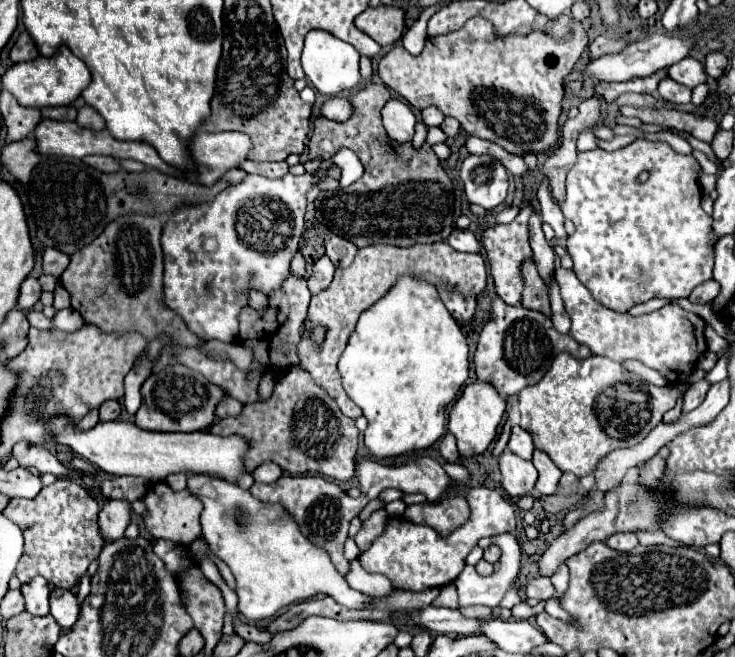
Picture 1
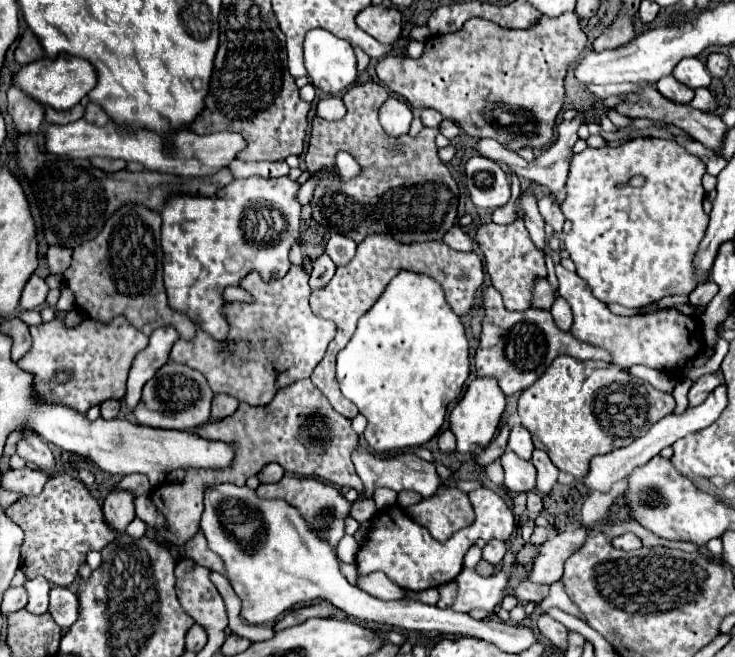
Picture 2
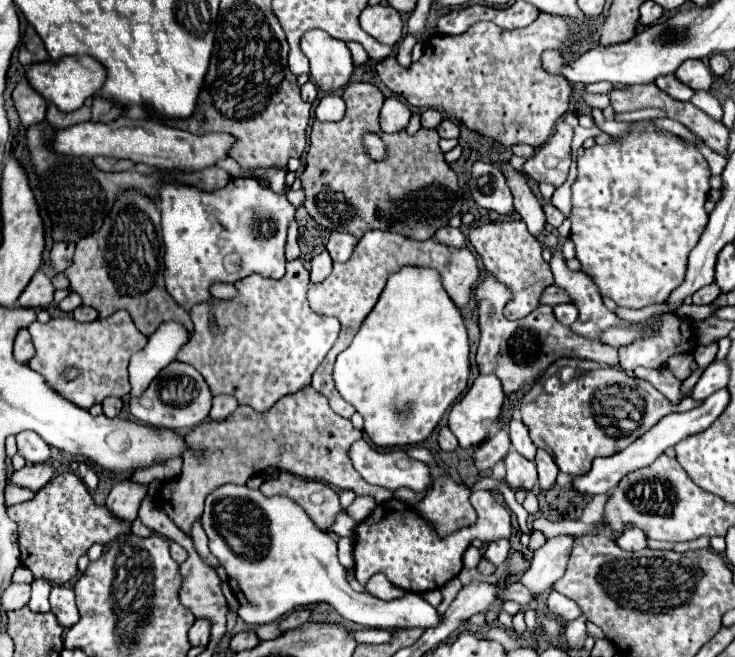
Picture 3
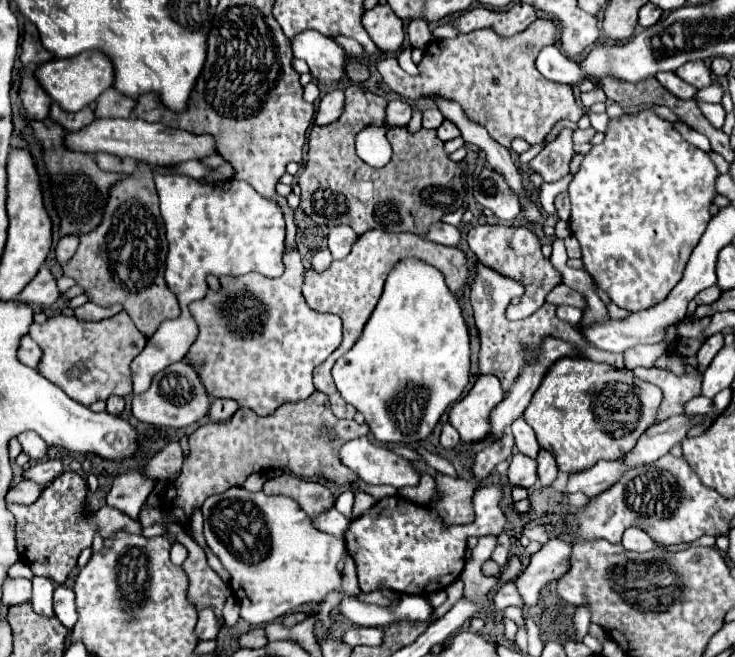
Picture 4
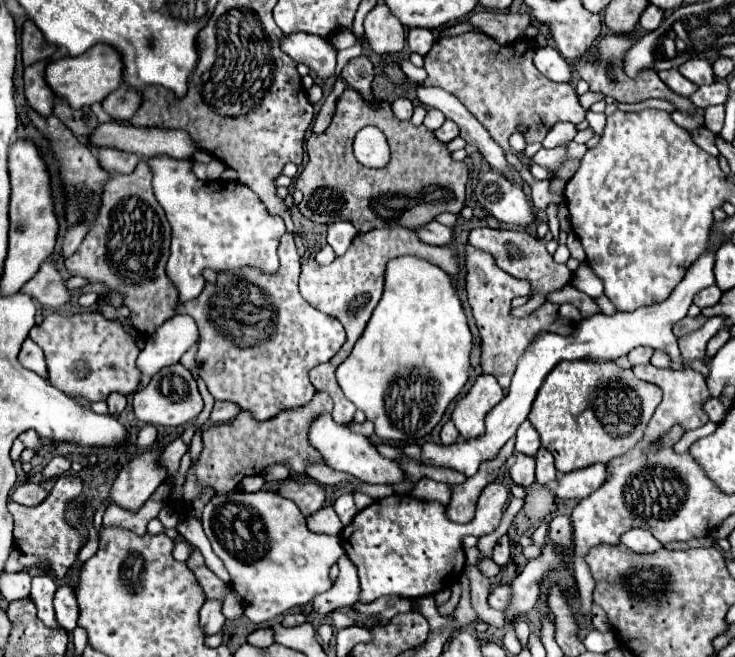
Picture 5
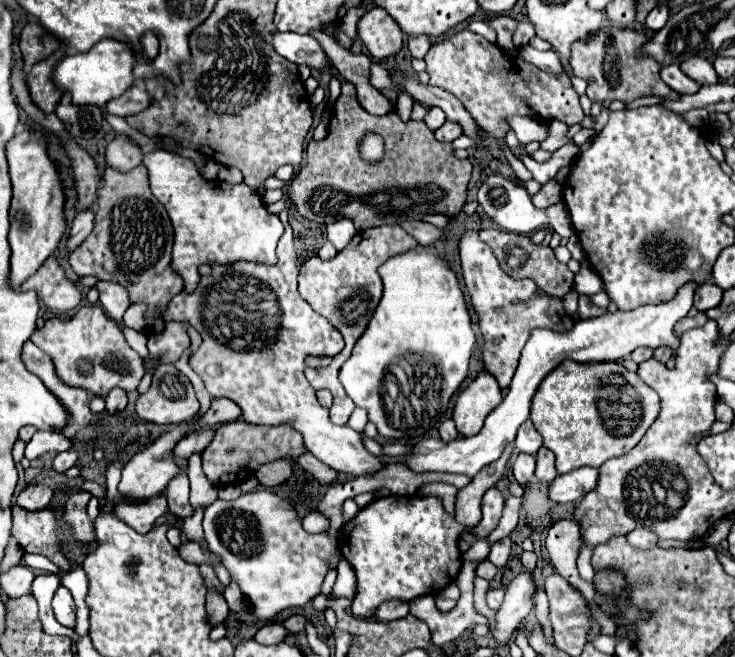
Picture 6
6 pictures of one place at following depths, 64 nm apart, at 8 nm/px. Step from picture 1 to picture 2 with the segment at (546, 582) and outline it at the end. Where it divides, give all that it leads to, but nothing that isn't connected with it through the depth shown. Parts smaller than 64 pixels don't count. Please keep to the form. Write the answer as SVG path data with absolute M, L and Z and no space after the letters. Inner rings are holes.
M524 580L520 582L516 588L514 588L514 596L518 598L518 602L542 602L550 592L550 586L548 584L534 584L530 580Z

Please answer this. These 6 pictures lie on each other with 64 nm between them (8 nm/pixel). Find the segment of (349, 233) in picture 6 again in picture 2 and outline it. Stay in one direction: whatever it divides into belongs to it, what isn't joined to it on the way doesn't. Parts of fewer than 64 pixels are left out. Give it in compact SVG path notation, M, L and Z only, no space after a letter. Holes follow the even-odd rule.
M334 234L326 242L326 254L334 260L336 266L346 266L356 254L356 244L354 244L354 240L350 240L342 234Z

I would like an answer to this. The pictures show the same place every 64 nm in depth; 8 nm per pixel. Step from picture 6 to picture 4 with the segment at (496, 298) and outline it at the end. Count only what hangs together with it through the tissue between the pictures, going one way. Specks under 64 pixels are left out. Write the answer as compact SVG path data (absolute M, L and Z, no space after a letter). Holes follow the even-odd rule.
M478 264L478 274L470 282L470 302L472 302L476 326L478 326L478 332L480 332L478 366L480 366L482 374L496 376L502 382L504 392L510 392L510 388L518 380L522 368L536 360L536 356L542 350L542 342L546 338L558 338L558 340L564 340L564 342L576 346L578 356L584 356L588 360L604 362L604 364L610 364L610 366L616 366L616 368L624 368L624 360L622 360L620 354L596 348L578 330L574 330L572 324L558 320L556 318L556 306L552 306L552 304L544 304L540 310L536 310L532 316L528 316L524 320L518 320L518 322L506 320L504 310L510 304L510 298L522 296L522 292L524 292L522 284L518 284L516 280L504 278L498 272L494 272L494 270L490 270L482 264Z

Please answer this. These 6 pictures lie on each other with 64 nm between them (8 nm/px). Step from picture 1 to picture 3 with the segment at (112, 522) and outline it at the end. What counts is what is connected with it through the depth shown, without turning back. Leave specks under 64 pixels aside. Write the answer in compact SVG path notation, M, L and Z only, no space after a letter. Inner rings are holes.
M124 480L118 482L108 494L106 508L110 508L110 512L114 512L116 518L122 518L122 522L132 522L136 518L142 496L146 496L146 486Z

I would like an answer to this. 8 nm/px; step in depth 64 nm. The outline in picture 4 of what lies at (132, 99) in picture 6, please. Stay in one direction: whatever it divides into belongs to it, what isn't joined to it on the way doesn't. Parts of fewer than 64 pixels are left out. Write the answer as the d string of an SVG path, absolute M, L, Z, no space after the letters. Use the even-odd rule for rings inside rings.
M108 88L96 100L96 118L128 118L130 110L134 108L134 100L118 94L116 90Z

